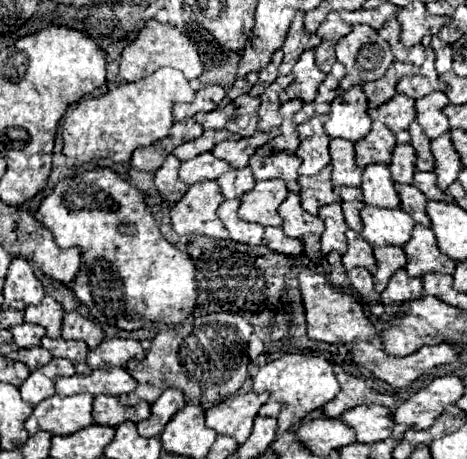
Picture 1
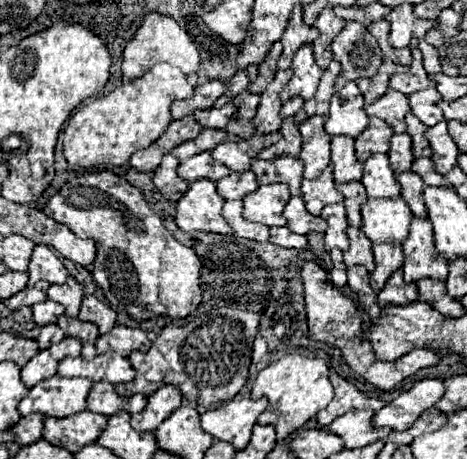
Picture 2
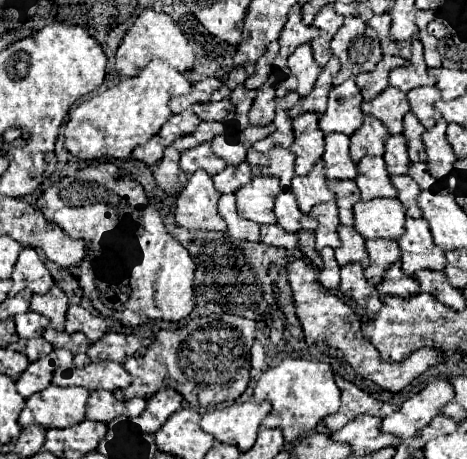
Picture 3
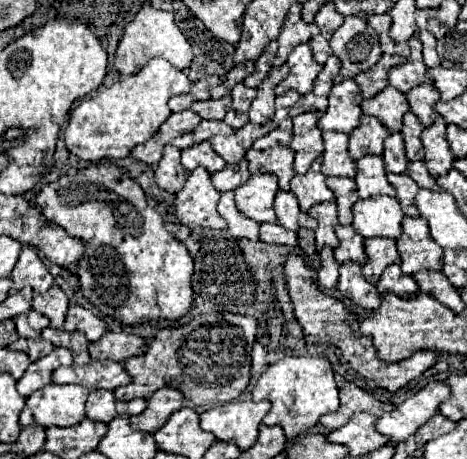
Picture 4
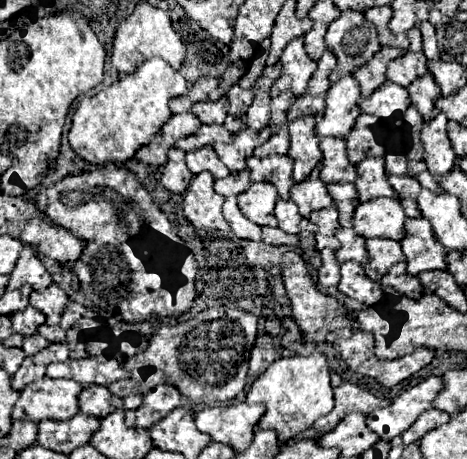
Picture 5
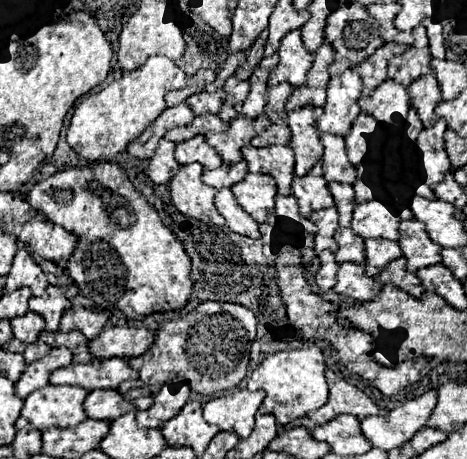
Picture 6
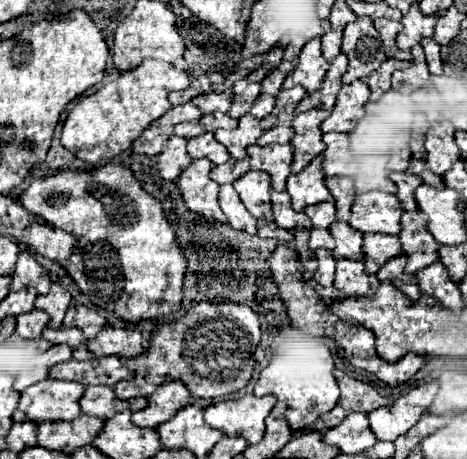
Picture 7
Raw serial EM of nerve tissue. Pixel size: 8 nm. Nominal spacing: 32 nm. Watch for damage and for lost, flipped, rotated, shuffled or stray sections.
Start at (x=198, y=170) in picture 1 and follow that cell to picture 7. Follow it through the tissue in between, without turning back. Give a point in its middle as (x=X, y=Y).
(x=206, y=147)

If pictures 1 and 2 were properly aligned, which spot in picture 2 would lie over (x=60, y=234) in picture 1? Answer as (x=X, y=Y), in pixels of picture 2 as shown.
(x=75, y=228)

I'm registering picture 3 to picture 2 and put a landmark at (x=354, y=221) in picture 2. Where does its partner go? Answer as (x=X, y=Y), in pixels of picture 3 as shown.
(x=347, y=220)

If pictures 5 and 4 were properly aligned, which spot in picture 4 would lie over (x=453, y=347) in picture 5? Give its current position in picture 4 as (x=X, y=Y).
(x=451, y=351)

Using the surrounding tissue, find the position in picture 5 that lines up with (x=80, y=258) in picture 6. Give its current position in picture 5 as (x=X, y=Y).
(x=85, y=259)

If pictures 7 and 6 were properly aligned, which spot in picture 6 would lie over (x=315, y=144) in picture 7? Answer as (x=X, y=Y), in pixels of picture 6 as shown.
(x=313, y=145)

